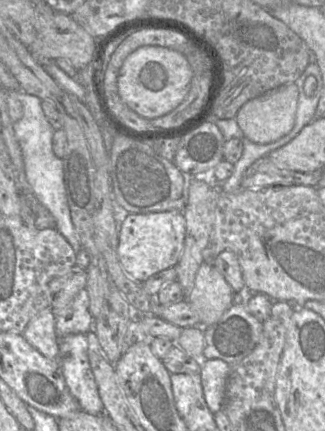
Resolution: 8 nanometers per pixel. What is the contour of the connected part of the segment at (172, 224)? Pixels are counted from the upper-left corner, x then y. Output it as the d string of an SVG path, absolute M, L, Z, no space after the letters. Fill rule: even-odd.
M182 211L129 214L119 230L118 257L125 273L143 283L165 269L176 267L181 256L186 233Z

